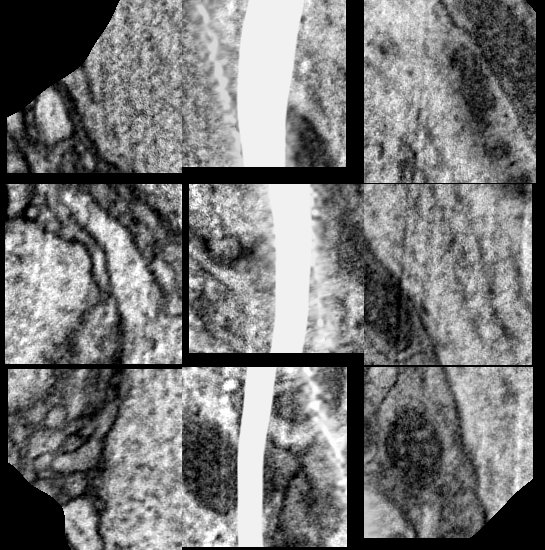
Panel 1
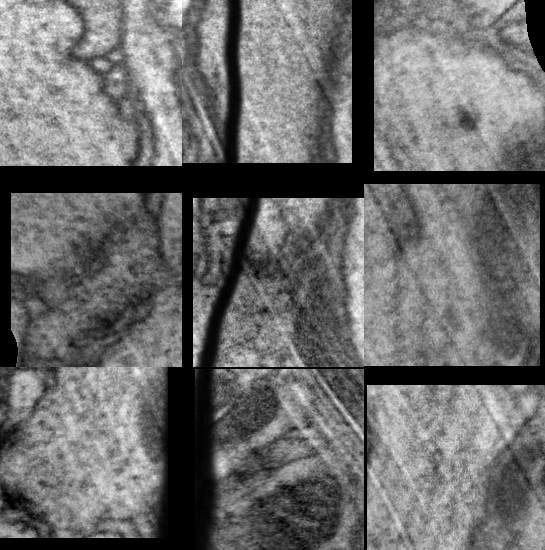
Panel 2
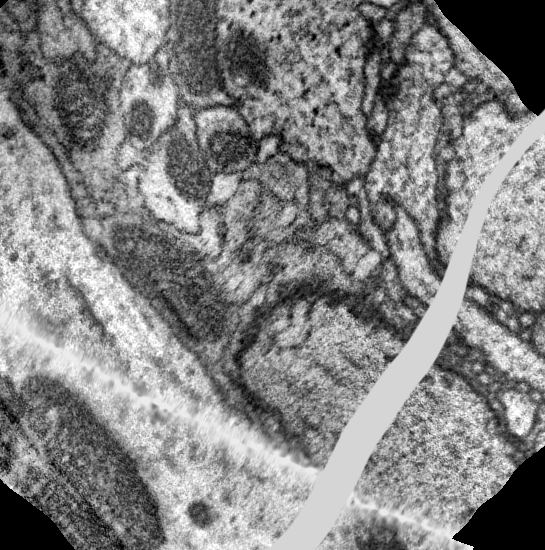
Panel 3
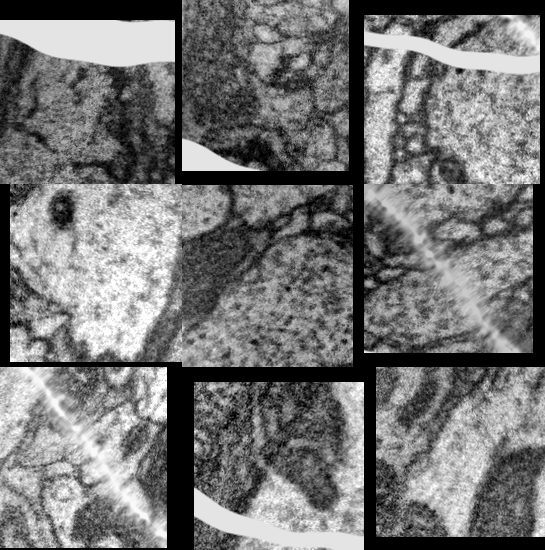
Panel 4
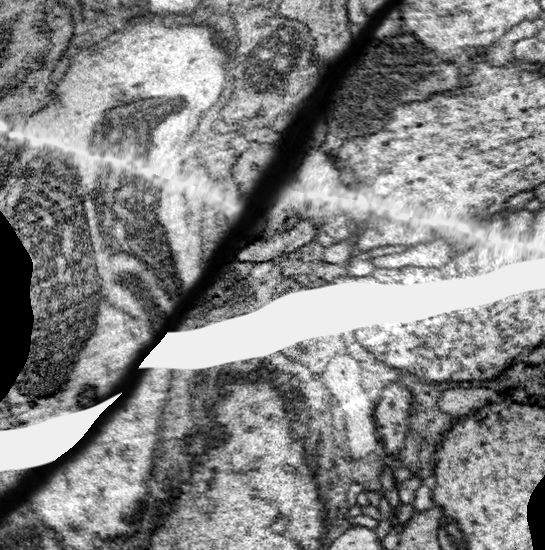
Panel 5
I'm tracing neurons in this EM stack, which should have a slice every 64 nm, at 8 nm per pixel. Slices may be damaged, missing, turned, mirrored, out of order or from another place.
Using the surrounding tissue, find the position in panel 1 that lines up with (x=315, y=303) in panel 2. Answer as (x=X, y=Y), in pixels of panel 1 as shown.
(x=350, y=233)

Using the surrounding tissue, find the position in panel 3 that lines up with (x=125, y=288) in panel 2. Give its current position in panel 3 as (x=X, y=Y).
(x=400, y=142)

